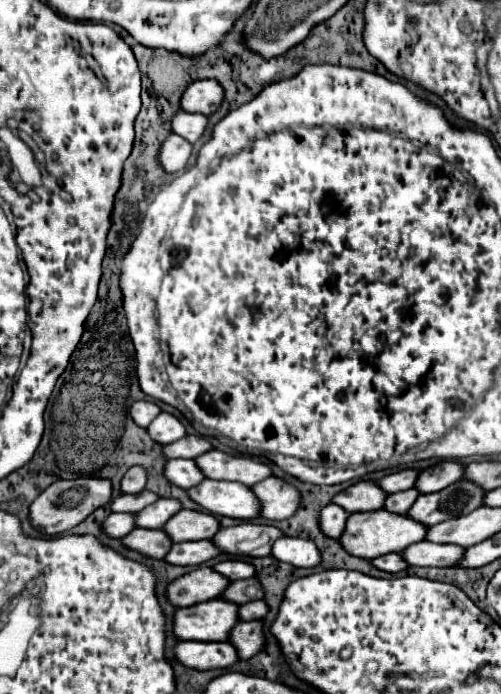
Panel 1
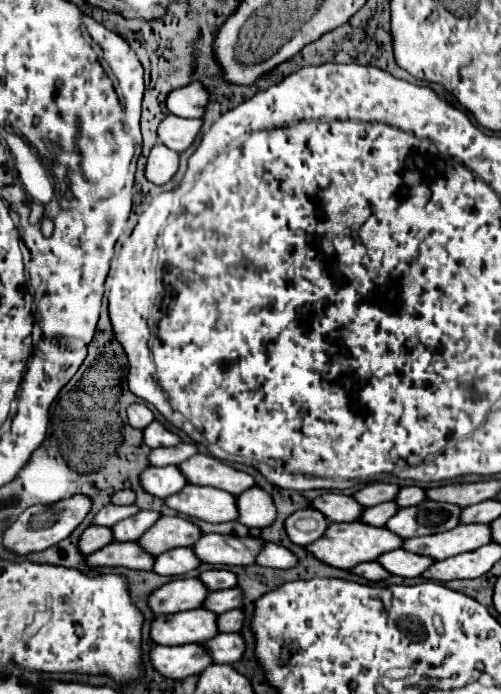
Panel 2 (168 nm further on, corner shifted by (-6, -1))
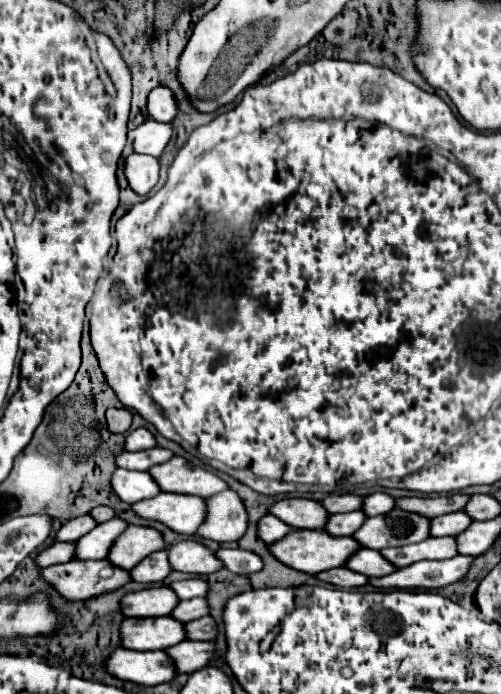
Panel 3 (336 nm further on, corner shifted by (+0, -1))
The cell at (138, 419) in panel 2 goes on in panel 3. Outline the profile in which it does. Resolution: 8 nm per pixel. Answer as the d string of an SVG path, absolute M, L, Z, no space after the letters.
M107 408L105 418L107 418L107 430L113 434L123 434L131 426L131 412L125 408L121 408L121 410Z

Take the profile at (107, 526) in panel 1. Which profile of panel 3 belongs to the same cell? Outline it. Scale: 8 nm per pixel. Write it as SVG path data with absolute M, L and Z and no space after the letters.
M51 544L45 550L41 550L35 558L35 566L37 568L47 568L53 564L63 564L71 560L71 548L75 548L73 544Z

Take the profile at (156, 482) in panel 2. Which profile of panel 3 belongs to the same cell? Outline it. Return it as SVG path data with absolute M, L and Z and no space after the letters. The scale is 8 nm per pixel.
M117 468L113 472L111 488L127 504L135 504L143 498L151 498L159 494L159 488L155 488L155 480L151 480L147 472L133 472L123 468Z

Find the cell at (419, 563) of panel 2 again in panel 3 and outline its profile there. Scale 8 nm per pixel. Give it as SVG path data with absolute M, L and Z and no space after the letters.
M359 548L351 560L345 562L345 568L351 568L353 572L365 574L369 578L379 578L379 576L387 576L389 572L397 570L393 564L389 564L387 560L383 560L383 556L375 550L367 550L367 548Z

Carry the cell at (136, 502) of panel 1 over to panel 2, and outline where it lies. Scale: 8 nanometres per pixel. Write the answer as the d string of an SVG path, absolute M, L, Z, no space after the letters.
M107 504L105 508L101 508L93 520L93 524L99 524L99 526L115 526L117 522L133 516L139 512L139 506L137 504L131 504L131 506L115 506L115 504Z

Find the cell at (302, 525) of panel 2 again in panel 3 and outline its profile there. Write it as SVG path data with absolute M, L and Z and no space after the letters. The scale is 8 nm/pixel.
M267 514L257 522L257 536L259 540L263 540L265 544L271 544L273 540L283 538L287 532L291 532L293 528L287 528L287 524L281 524L279 520L275 520L275 516Z

